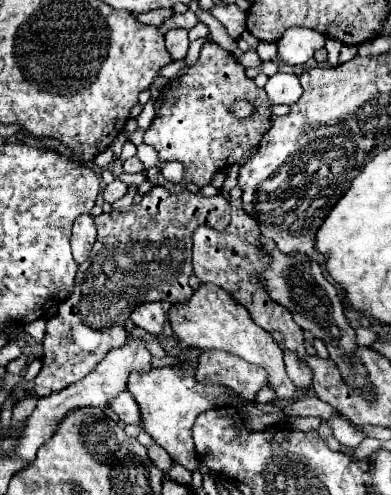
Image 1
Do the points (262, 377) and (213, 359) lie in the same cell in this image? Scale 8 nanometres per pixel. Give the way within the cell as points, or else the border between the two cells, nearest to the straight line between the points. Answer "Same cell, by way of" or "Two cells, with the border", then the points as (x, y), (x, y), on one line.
Same cell, by way of (252, 377), (238, 363), (220, 357)

